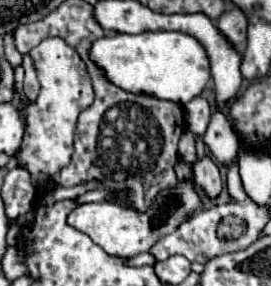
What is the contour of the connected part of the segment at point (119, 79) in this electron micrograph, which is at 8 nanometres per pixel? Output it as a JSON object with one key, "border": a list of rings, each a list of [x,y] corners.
{"border":[[[158,30],[104,36],[92,44],[90,56],[100,68],[104,68],[106,76],[126,92],[142,92],[182,106],[198,96],[210,80],[210,64],[204,46],[184,32]]]}

